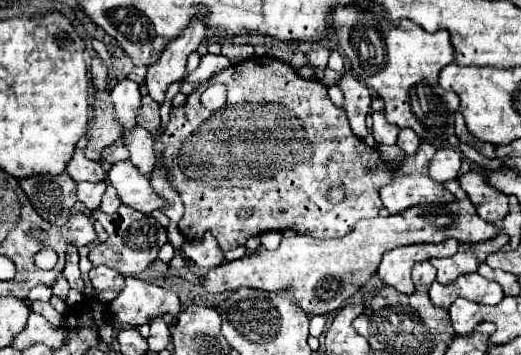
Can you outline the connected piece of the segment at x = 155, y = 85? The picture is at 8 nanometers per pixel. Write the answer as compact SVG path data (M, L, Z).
M194 20L180 38L172 40L164 48L158 62L154 66L148 66L146 84L154 102L162 104L168 86L180 82L186 76L186 58L190 52L194 52L200 46L204 34L206 34L206 26L200 20Z

